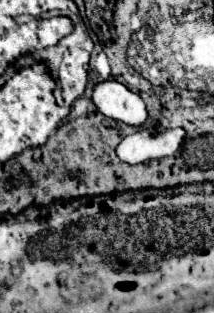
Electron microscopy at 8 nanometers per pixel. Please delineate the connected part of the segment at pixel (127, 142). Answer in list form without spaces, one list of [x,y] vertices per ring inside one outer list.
[[[154,122],[150,128],[140,128],[138,132],[126,136],[118,144],[116,154],[122,162],[128,164],[140,164],[154,158],[172,156],[182,144],[180,138],[174,138],[174,130],[176,128],[162,130],[158,122]]]

